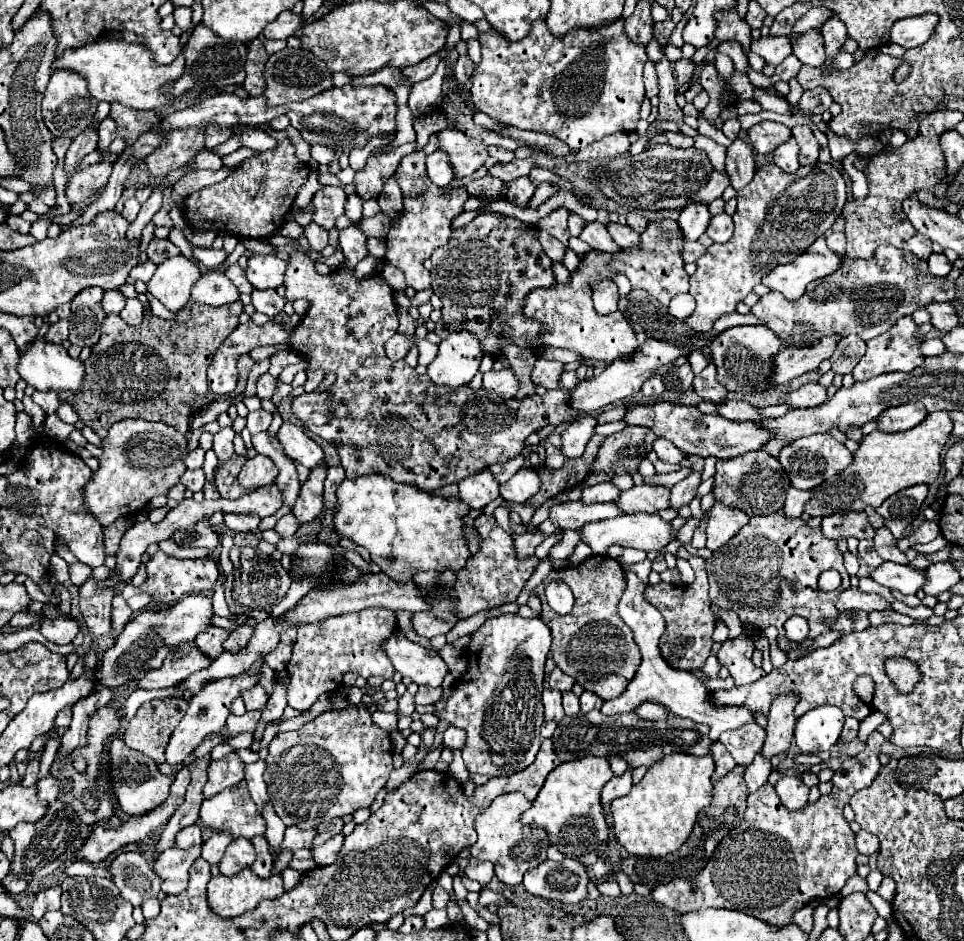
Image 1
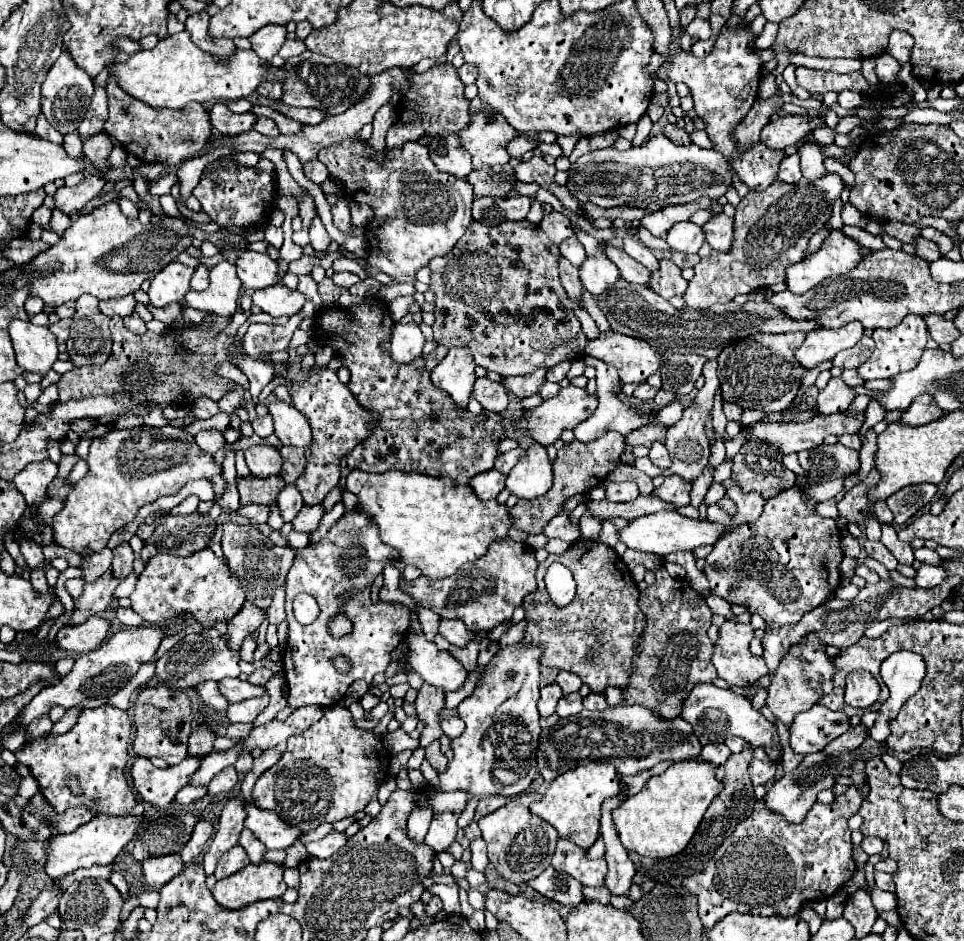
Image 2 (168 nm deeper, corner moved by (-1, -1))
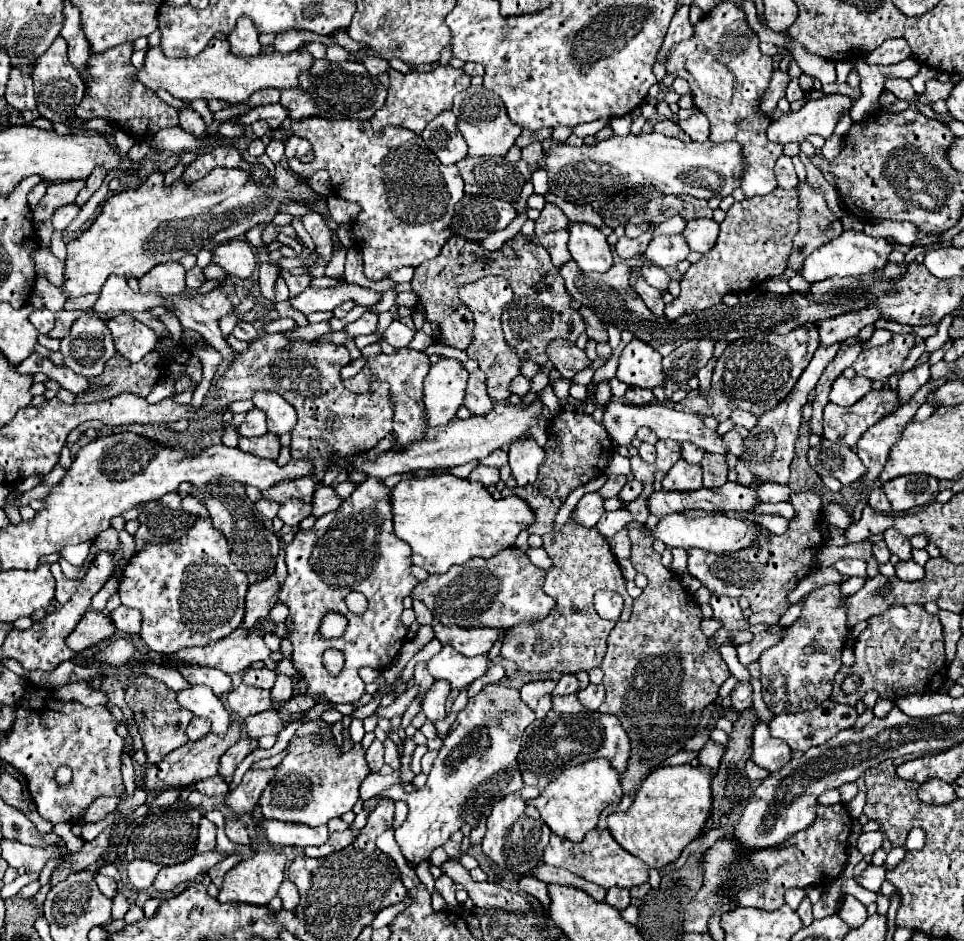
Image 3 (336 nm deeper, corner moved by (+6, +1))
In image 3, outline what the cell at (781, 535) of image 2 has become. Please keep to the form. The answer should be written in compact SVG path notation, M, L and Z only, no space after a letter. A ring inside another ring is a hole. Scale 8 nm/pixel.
M813 491L791 493L789 503L795 507L795 517L789 521L789 527L783 535L773 535L771 541L763 541L763 545L755 545L755 549L741 549L739 553L707 553L703 549L689 549L687 569L693 577L697 577L713 595L725 597L747 597L749 609L753 613L773 611L783 615L791 603L789 593L799 585L799 571L807 571L817 563L817 555L823 549L823 505L821 497Z

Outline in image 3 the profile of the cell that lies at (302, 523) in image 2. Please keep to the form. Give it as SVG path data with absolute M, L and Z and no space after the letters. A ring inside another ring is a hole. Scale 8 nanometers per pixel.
M319 485L319 489L315 491L315 497L313 497L313 503L311 503L311 507L313 507L311 515L313 517L321 517L323 513L329 513L329 511L337 509L339 503L341 503L341 499L335 495L333 487Z

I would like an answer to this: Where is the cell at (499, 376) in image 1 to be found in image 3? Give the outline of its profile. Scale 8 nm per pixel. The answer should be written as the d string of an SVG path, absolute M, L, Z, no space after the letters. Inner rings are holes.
M475 371L469 375L467 391L465 391L465 403L463 403L473 415L487 415L493 409L493 401L487 393L487 379L481 371Z

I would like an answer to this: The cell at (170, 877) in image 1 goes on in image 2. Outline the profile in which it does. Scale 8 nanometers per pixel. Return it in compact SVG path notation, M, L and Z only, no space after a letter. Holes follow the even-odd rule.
M178 853L166 855L166 857L150 857L150 859L142 861L144 879L154 889L160 889L166 883L170 883L170 879L174 879L176 875L182 873L182 867L184 867L184 863Z

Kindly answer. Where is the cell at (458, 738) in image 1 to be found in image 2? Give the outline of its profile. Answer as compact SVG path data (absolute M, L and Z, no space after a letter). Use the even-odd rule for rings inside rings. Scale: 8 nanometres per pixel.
M458 717L442 719L442 721L440 721L440 727L442 727L442 731L444 731L450 739L456 739L456 737L462 735L462 731L464 731L464 723L462 723L462 719L458 719Z

